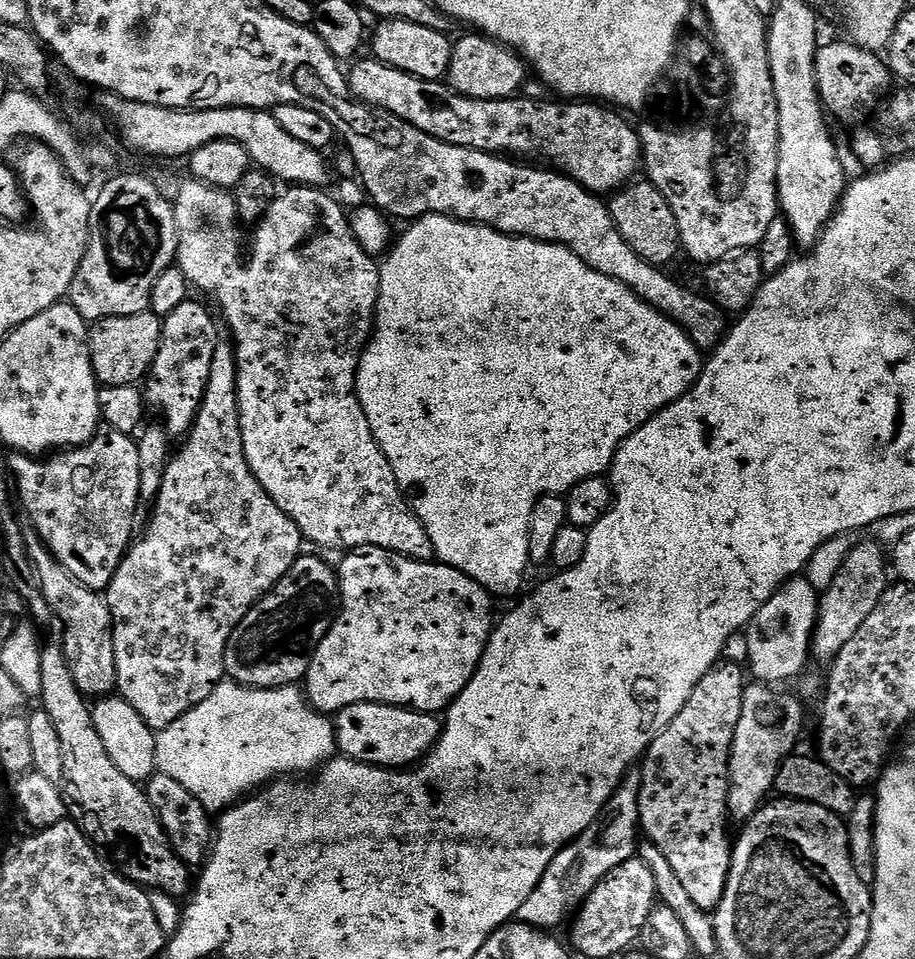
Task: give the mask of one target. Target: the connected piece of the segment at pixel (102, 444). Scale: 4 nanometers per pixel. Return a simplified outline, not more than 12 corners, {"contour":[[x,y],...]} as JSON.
{"contour":[[138,446],[12,454],[52,557],[103,593],[134,540]]}

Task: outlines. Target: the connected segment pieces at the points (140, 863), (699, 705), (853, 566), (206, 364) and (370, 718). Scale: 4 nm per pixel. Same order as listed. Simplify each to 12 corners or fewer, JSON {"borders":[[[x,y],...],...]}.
{"borders":[[[59,639],[42,711],[62,742],[68,816],[145,890],[187,897],[147,791],[94,726]],[[711,668],[639,769],[643,835],[690,899],[732,865],[728,758],[746,687]],[[857,543],[818,600],[811,655],[835,660],[870,618],[890,564]],[[196,298],[163,317],[142,391],[188,435],[210,382],[217,317]],[[363,700],[335,713],[341,757],[416,766],[440,741],[431,712]]]}

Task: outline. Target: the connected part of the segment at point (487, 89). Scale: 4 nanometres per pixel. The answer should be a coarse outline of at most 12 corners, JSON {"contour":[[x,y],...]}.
{"contour":[[483,34],[453,43],[458,96],[513,99],[525,61]]}

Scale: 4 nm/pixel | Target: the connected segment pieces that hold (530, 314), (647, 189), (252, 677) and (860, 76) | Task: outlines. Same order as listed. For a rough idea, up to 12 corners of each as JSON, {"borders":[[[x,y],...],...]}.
{"borders":[[[422,216],[356,393],[435,559],[542,496],[700,377],[563,244]],[[650,183],[607,201],[618,234],[647,264],[681,255],[678,218]],[[301,554],[230,634],[227,679],[299,685],[337,569]],[[844,38],[817,47],[831,115],[875,109],[894,84],[877,53]]]}

